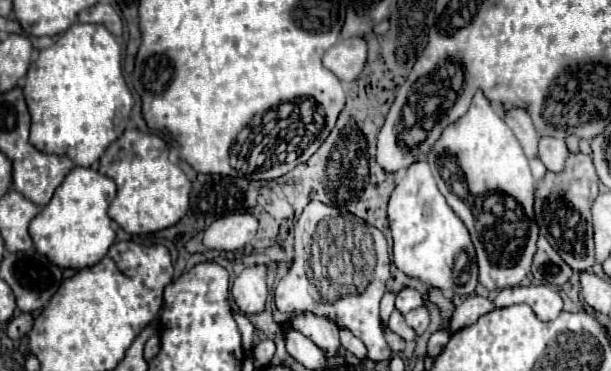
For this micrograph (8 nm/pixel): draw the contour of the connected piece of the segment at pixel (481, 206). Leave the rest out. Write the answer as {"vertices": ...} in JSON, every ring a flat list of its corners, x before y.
{"vertices":[[481,91,475,93,469,111,451,123,433,145,429,167,447,205,471,233,481,269,481,285,487,291,519,285,531,273,539,239,533,211,535,179,519,141]]}

